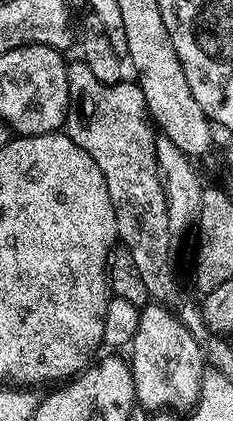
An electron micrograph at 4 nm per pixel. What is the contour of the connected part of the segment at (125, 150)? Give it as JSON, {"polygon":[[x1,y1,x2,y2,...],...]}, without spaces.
{"polygon":[[82,63,68,64,67,78,69,79,69,103,67,104,67,136,81,147,101,167,101,175,105,175,105,187,109,187,109,199,113,203,113,211,117,219,118,240,133,255,133,263,137,263,137,272,147,288,148,298,156,302,164,302,171,293,171,248,173,242,169,235,169,211,165,203,163,181,159,178,157,155,155,154,156,130,153,122,147,116,145,95,141,95,138,84,124,84,123,97,115,97,116,86,101,83]]}

